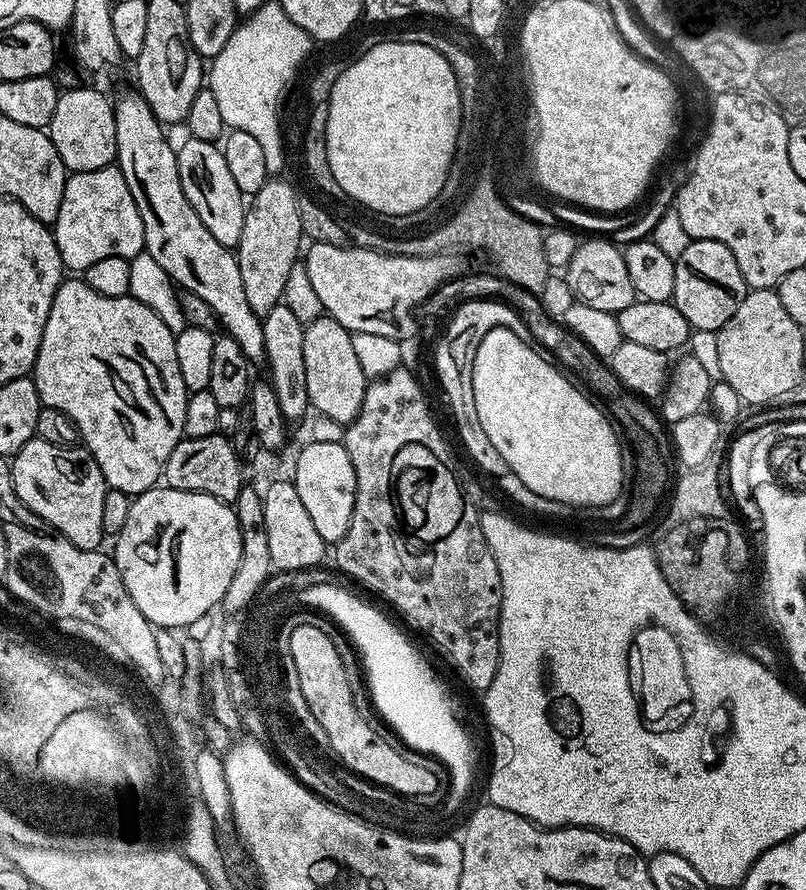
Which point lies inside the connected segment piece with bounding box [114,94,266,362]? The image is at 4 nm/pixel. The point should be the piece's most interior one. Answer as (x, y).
(174, 236)

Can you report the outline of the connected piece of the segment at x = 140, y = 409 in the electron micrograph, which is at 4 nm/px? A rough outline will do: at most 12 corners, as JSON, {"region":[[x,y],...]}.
{"region":[[61,280],[43,407],[108,488],[141,496],[185,439],[176,333]]}

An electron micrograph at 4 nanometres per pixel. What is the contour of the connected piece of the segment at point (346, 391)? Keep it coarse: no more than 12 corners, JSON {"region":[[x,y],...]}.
{"region":[[327,314],[305,327],[308,402],[347,426],[370,380],[353,333]]}

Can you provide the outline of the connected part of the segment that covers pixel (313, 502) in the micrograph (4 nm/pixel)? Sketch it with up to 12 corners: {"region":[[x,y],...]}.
{"region":[[343,443],[296,456],[294,483],[325,545],[350,526],[354,466]]}

